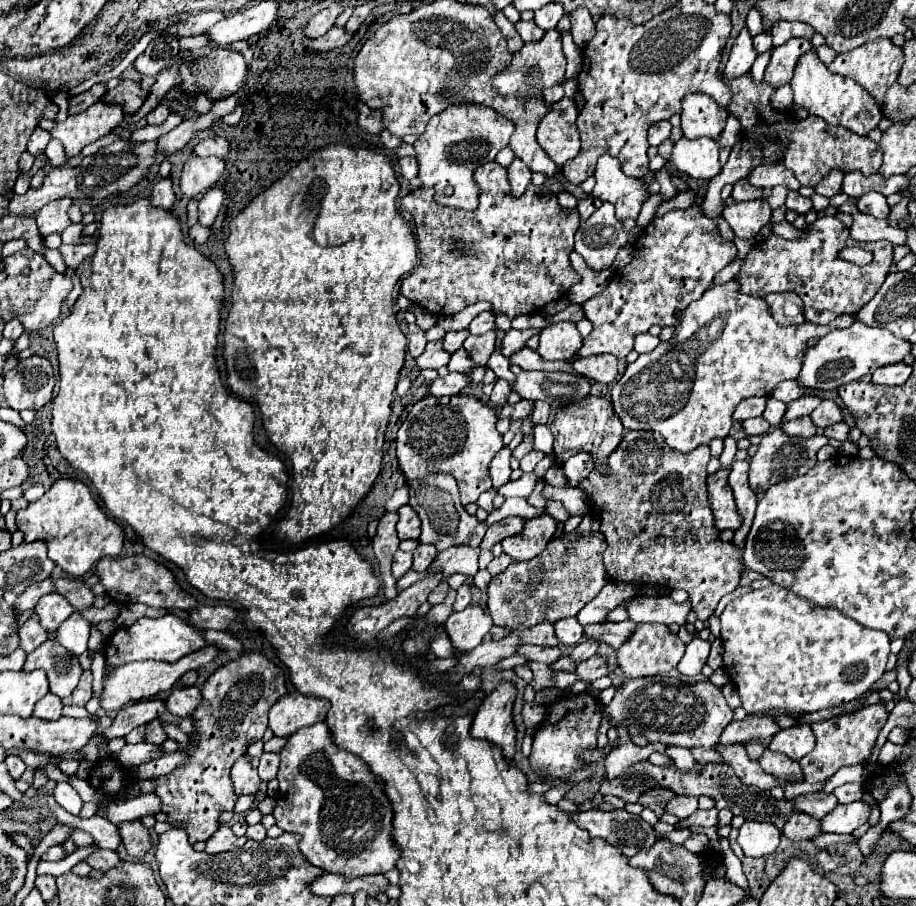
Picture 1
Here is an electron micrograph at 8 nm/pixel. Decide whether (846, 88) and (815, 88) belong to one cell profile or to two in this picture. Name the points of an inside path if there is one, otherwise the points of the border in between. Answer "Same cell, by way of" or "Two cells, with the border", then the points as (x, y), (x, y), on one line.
Same cell, by way of (831, 90)

